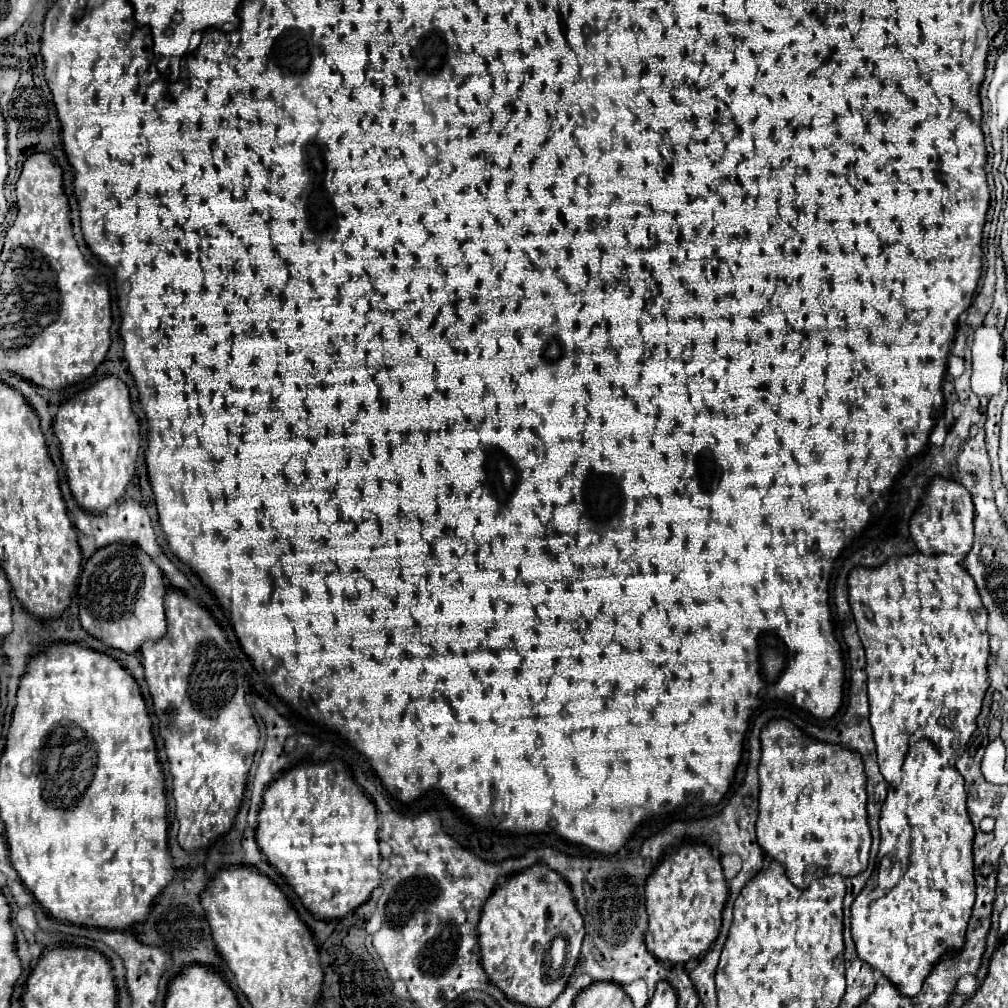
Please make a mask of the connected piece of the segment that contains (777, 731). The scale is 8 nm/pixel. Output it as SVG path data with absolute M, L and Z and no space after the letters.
M772 720L762 728L762 760L758 766L758 774L760 774L760 812L758 812L758 820L756 820L756 832L758 832L758 844L760 848L766 852L766 856L770 856L772 860L780 862L786 866L786 874L790 876L790 882L802 890L806 890L810 886L812 880L818 880L822 876L828 874L842 874L844 878L848 876L858 876L860 872L864 872L868 868L868 856L870 856L870 828L868 828L868 814L866 814L866 774L862 768L862 758L854 756L854 752L846 752L846 748L840 746L832 746L826 742L818 742L808 738L806 734L802 734L792 722L788 720Z

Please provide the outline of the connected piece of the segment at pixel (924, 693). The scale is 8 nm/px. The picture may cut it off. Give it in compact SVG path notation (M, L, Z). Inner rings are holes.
M954 554L894 556L880 568L854 568L848 576L848 586L858 636L866 650L870 724L874 730L878 766L884 780L896 788L908 778L908 764L904 762L906 751L910 750L910 738L916 730L922 730L924 738L930 740L948 760L954 762L964 754L966 744L976 730L976 718L980 714L984 694L990 686L990 644L986 632L988 612L980 600L976 582L966 572L963 560L958 560Z

